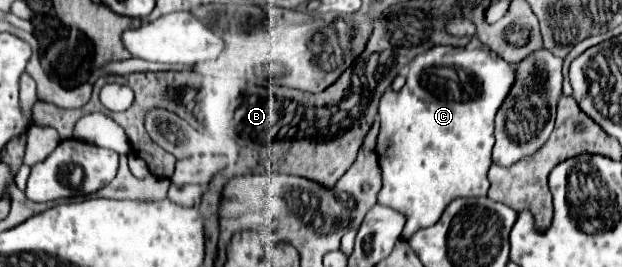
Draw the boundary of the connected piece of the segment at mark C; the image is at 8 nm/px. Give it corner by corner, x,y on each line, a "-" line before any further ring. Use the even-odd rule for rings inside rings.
470,41
466,47
434,47
408,65
406,85
394,93
386,91
380,101
378,119
378,159
382,167
382,193
378,203
406,217
402,239
408,241
418,229
432,227
442,217
444,209
458,197
486,197
490,155
494,147
494,117
516,83
516,65
506,63
498,53

